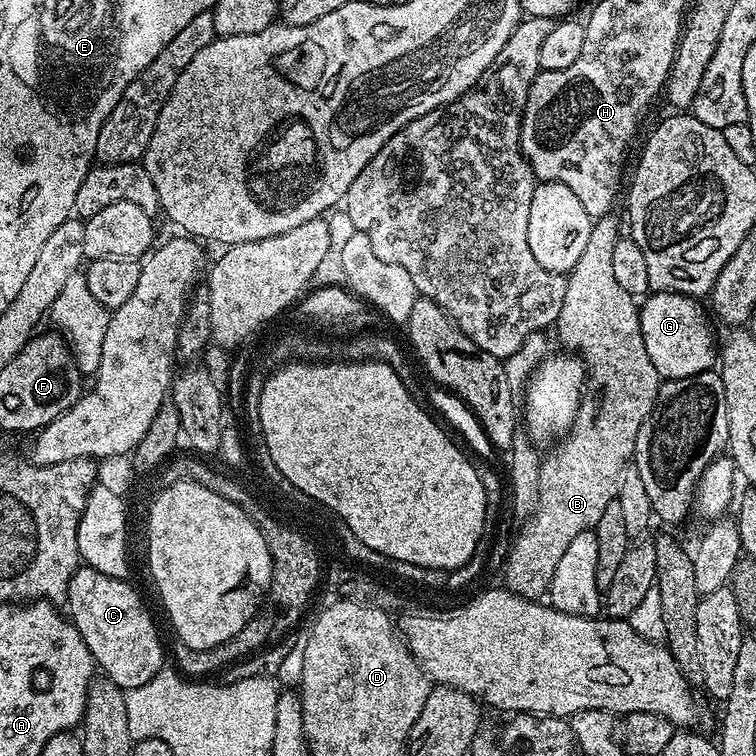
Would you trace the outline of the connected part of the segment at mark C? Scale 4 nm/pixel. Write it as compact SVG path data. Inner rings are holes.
M81 566L70 578L66 601L67 615L78 634L82 634L97 669L125 690L146 686L166 668L160 628L143 598L128 583L127 579L119 580Z

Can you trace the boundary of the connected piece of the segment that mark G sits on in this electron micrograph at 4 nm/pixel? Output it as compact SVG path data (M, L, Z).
M652 292L639 305L640 325L642 338L646 342L646 354L650 354L650 362L654 362L658 374L664 380L690 378L699 372L709 371L717 359L718 344L712 341L712 324L708 321L710 316L706 308L706 313L704 313L704 308L700 304L703 303L694 296L683 296L677 292Z

